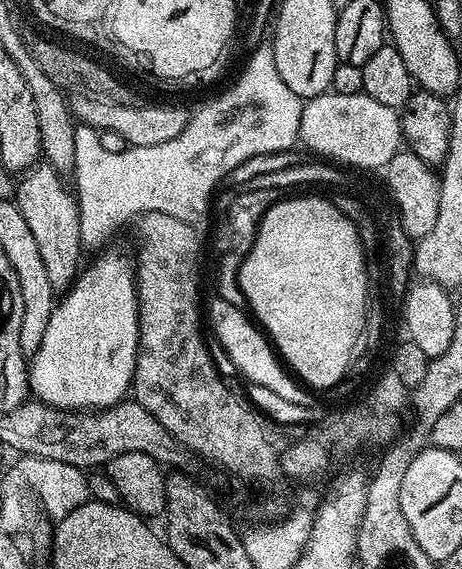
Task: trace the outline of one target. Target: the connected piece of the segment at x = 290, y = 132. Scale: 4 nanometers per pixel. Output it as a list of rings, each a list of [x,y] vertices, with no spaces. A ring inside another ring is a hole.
[[[264,41],[261,50],[251,50],[248,57],[250,60],[247,61],[242,76],[223,95],[218,95],[211,103],[204,104],[198,112],[195,110],[182,132],[164,141],[164,145],[127,146],[126,150],[120,153],[108,153],[108,149],[100,145],[100,137],[94,128],[75,126],[76,161],[72,178],[80,213],[80,241],[87,252],[97,252],[103,246],[101,243],[125,219],[133,220],[149,211],[168,213],[168,217],[177,217],[185,223],[197,224],[198,219],[204,218],[210,207],[210,194],[217,189],[218,182],[225,175],[232,174],[241,163],[246,163],[257,155],[274,155],[277,151],[286,151],[293,143],[299,142],[298,129],[304,103],[280,78],[273,46]]]

